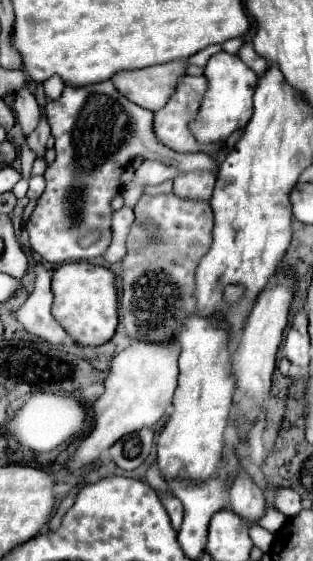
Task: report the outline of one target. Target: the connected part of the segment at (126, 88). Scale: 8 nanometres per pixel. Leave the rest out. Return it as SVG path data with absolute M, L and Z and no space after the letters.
M169 62L143 70L119 72L113 76L113 82L115 88L131 102L157 112L167 104L169 96L173 96L173 88L177 88L177 80L185 76L185 68L187 62Z

